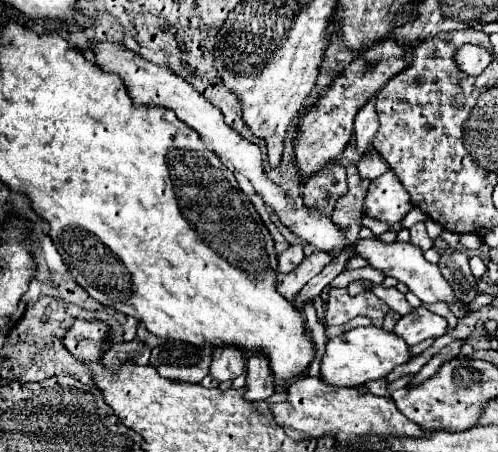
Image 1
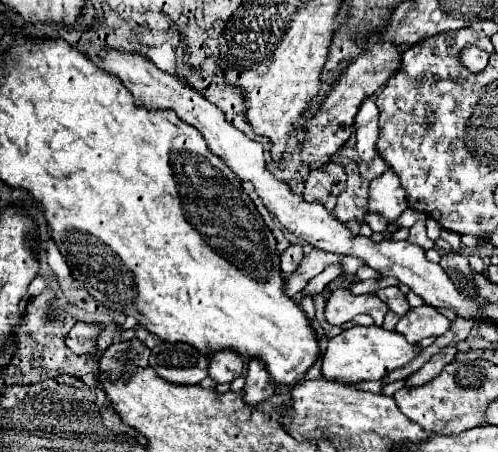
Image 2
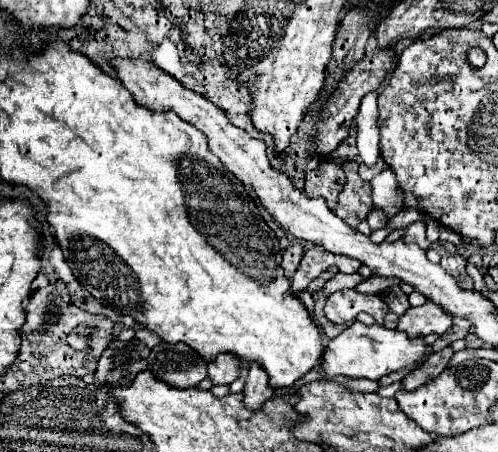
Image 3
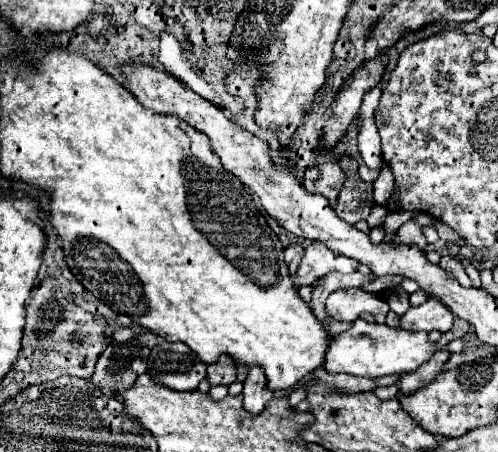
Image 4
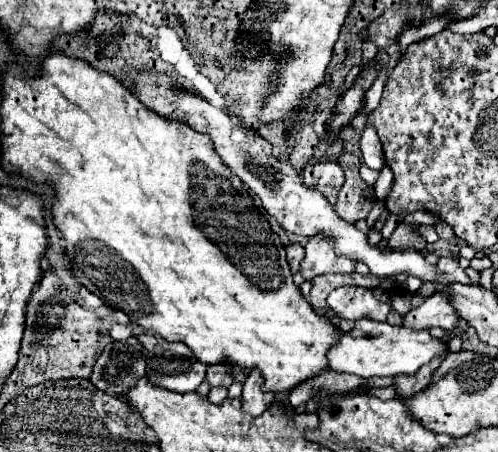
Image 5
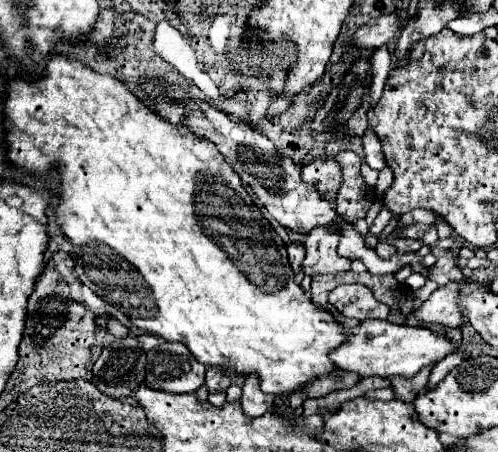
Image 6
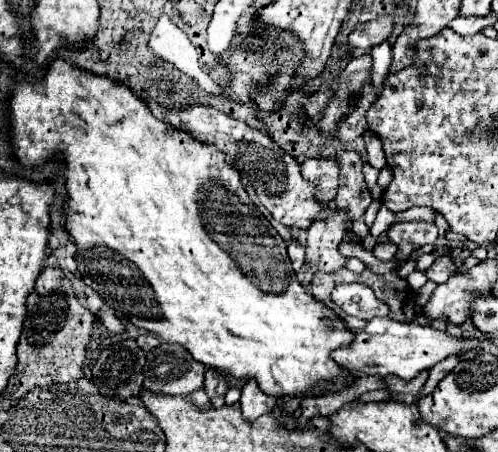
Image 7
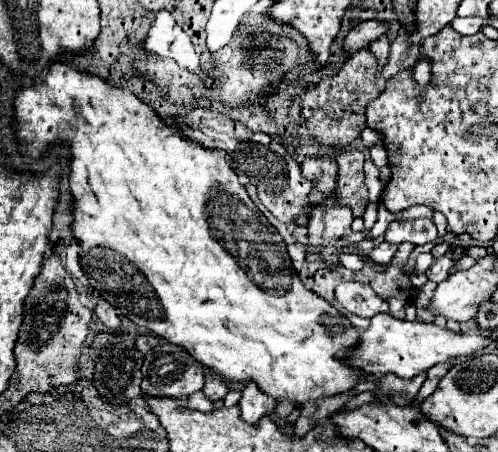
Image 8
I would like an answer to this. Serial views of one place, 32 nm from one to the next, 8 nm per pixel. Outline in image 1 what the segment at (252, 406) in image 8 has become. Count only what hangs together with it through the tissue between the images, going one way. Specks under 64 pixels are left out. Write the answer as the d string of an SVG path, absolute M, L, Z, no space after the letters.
M252 352L246 370L246 400L266 400L274 394L274 376L264 352Z

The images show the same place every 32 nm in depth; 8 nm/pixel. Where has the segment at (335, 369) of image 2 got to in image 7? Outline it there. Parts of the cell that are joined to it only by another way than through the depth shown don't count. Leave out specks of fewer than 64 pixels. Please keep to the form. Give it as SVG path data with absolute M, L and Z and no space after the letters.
M372 318L366 322L364 328L360 328L352 340L350 346L342 346L332 352L332 360L348 370L356 372L360 376L400 376L404 380L412 380L418 372L432 368L440 360L452 356L452 354L464 354L472 348L480 346L480 340L476 338L454 338L448 332L434 330L432 326L420 326L410 322L396 322L386 318Z

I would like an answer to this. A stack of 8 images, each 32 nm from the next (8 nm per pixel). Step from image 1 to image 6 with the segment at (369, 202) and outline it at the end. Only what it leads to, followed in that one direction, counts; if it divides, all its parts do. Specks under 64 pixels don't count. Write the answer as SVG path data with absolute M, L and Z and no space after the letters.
M384 166L380 170L380 176L378 176L378 182L376 182L376 192L378 192L378 198L384 196L384 192L390 188L392 184L392 170L388 166Z

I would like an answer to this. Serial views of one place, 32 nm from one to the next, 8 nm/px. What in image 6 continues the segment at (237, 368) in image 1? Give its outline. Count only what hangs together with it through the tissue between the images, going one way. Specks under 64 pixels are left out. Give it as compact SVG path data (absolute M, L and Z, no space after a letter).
M210 366L210 368L206 370L206 384L208 384L208 390L214 392L214 390L226 390L232 382L230 382L228 374L226 374L222 368Z

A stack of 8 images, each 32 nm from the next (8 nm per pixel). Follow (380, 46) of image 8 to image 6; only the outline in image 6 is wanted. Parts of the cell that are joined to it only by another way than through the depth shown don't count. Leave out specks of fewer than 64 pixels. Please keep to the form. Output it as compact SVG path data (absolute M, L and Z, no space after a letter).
M378 48L370 60L370 66L372 66L372 72L374 72L374 78L372 78L372 84L370 84L370 108L374 108L382 96L382 88L384 88L384 82L390 74L390 52L388 48Z

